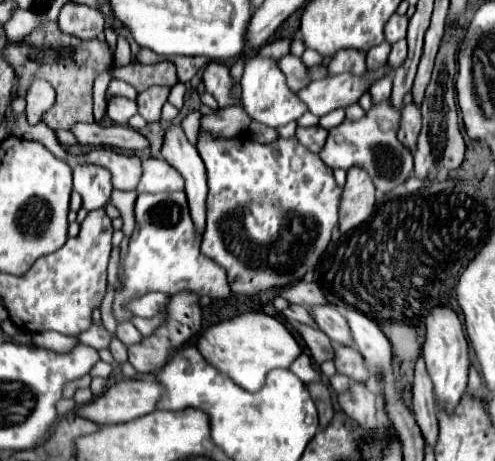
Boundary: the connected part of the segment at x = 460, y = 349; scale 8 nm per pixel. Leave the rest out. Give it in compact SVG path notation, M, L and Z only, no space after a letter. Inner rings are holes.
M432 307L426 317L426 343L424 343L424 359L428 373L434 383L434 395L440 403L452 411L460 397L466 391L468 383L468 365L470 365L470 349L468 339L462 329L462 323L452 307Z

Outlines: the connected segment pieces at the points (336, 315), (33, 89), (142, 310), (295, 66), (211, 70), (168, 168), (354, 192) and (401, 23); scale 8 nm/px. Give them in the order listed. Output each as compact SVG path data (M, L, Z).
M332 305L314 307L310 313L314 315L318 329L322 329L332 341L340 345L352 345L352 333L348 331L348 321L336 307Z
M34 79L26 93L26 117L30 123L38 123L42 113L46 113L54 103L54 89L44 79Z
M148 293L140 299L132 299L132 303L128 303L128 311L138 317L154 317L168 303L168 299L170 295L166 293Z
M286 55L280 61L280 69L284 71L288 85L292 87L292 91L300 91L310 83L310 75L308 75L308 67L302 63L300 57L296 55Z
M208 63L208 67L204 69L204 85L206 91L214 95L220 107L230 107L238 103L238 99L232 95L234 79L224 63Z
M142 159L142 179L136 193L160 193L160 191L180 191L184 189L182 175L164 159Z
M360 167L348 169L348 179L340 197L340 231L358 227L374 211L374 185Z
M394 13L394 15L388 19L386 27L384 27L386 41L388 41L388 43L396 43L398 39L406 37L406 27L408 27L408 17Z

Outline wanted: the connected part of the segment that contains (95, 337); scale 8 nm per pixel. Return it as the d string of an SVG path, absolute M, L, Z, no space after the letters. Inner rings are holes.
M92 323L92 327L84 333L78 335L80 343L84 345L90 345L90 347L96 347L96 349L104 349L110 345L112 341L112 333L102 325L102 323Z

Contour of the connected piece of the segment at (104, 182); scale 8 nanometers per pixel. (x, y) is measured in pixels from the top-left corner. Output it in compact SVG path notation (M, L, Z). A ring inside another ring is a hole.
M82 163L72 167L72 171L74 171L74 189L82 195L82 207L94 211L108 205L114 187L104 167Z

